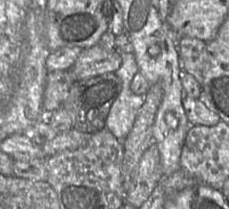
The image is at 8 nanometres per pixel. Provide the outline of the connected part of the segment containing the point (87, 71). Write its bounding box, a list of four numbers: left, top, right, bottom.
[69,44,121,81]

